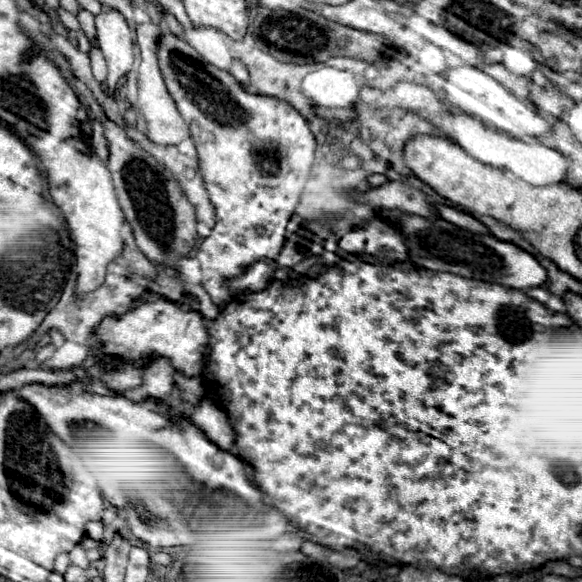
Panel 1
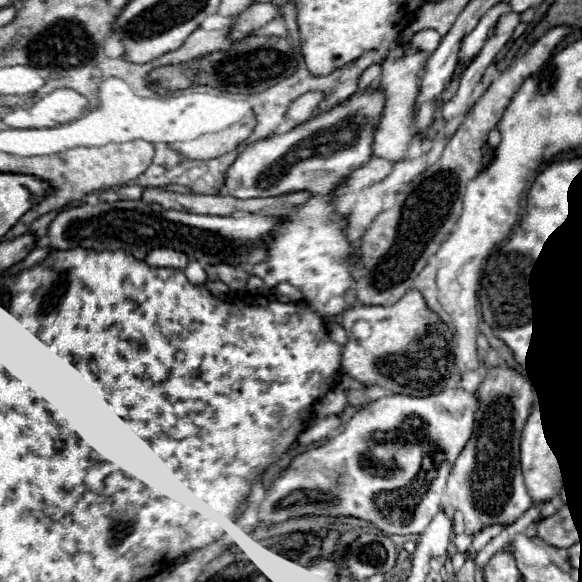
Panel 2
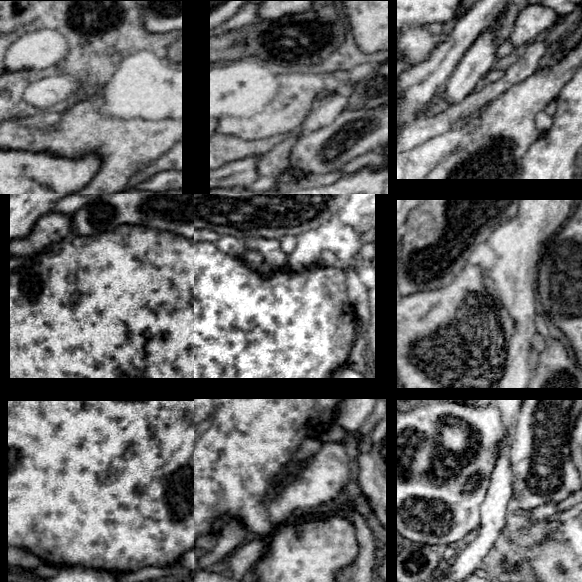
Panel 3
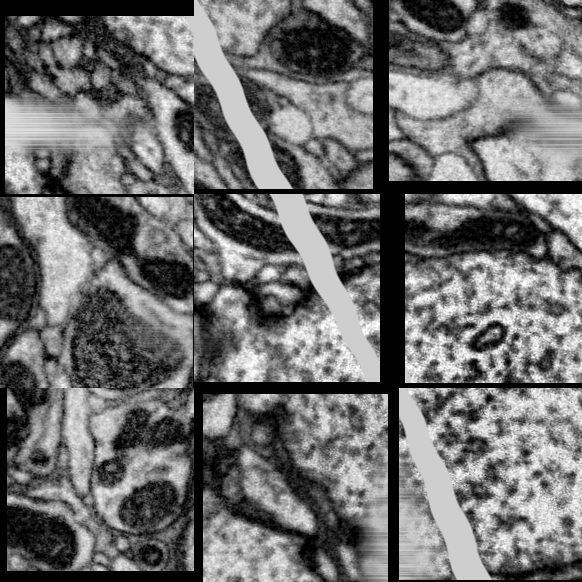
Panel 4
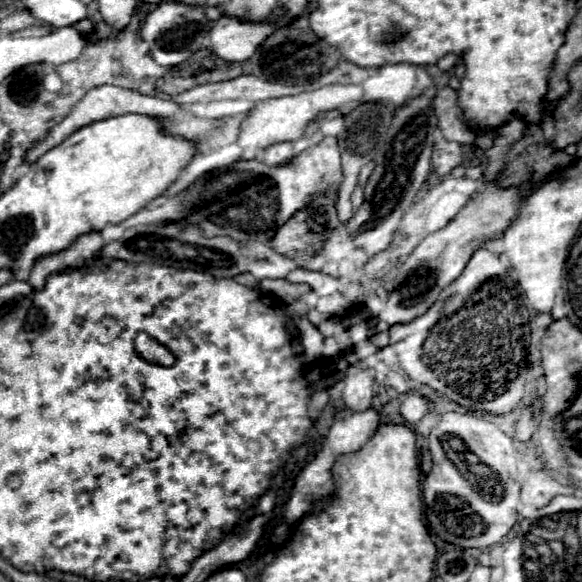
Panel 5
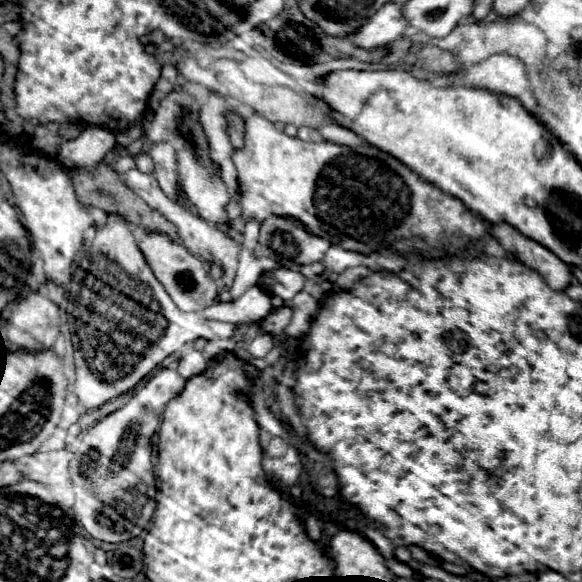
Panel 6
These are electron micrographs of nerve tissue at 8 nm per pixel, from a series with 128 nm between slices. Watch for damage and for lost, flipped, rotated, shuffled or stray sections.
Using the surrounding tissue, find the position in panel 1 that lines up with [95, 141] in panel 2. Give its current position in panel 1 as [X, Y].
[468, 145]

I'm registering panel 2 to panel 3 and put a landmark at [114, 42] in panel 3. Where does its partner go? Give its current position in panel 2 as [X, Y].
[78, 75]

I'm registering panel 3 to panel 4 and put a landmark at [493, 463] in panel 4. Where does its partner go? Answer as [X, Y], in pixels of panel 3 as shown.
[116, 457]

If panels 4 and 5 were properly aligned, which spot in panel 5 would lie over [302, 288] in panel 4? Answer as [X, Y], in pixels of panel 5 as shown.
[290, 294]

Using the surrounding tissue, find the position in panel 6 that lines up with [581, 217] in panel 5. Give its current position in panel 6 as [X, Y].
[23, 195]

